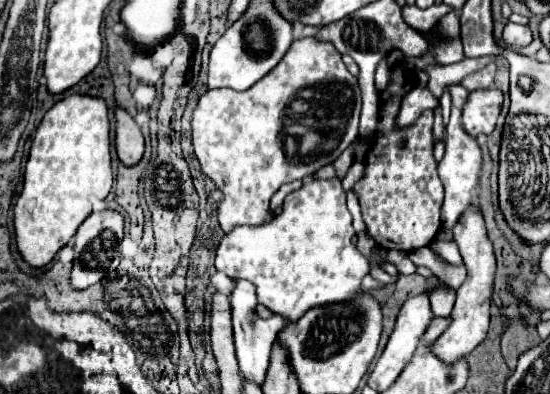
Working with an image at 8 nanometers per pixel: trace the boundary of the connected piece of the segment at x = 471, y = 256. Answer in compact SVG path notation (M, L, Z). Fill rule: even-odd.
M478 204L468 206L468 210L460 216L458 224L452 228L452 236L454 236L454 242L458 244L458 248L460 248L464 266L468 270L468 278L456 290L456 304L454 304L454 310L452 310L452 322L450 322L448 330L444 330L444 334L436 340L436 346L430 346L432 352L436 356L440 356L440 360L444 360L444 362L460 360L464 354L472 352L472 348L476 348L484 340L484 336L488 332L490 290L492 290L494 270L496 270L496 258L494 258L492 242L488 240L484 216L482 216Z

